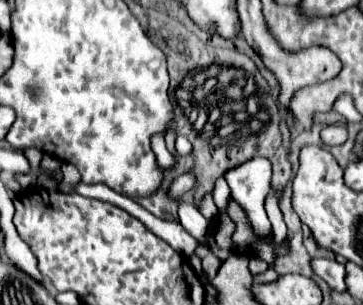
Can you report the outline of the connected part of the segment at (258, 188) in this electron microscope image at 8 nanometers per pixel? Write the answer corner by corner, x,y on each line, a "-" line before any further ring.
253,158
253,160
241,164
239,168
229,170
225,174
225,180
231,186
235,202
239,202
243,206
243,212
247,214
247,220
251,222
251,228
257,232
259,246
255,246
255,254
253,256
265,260
269,264
269,268
273,268
275,260
277,260
277,254
275,254
273,246
265,242
265,238
271,236
271,222
267,218
267,212
265,212
265,196
269,194
269,186
271,186
271,162
267,158

